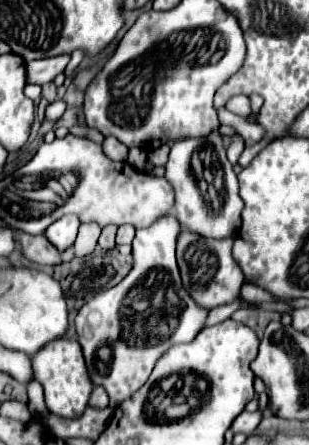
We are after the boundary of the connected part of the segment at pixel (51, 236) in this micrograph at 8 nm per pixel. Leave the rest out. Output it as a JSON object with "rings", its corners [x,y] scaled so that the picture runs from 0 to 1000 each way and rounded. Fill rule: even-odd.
{"rings":[[[207,485],[155,508],[149,535],[162,539],[168,553],[181,553],[194,566],[207,566],[214,557],[227,557],[239,548],[246,526],[252,526],[252,508],[259,508],[259,499],[246,485]]]}

